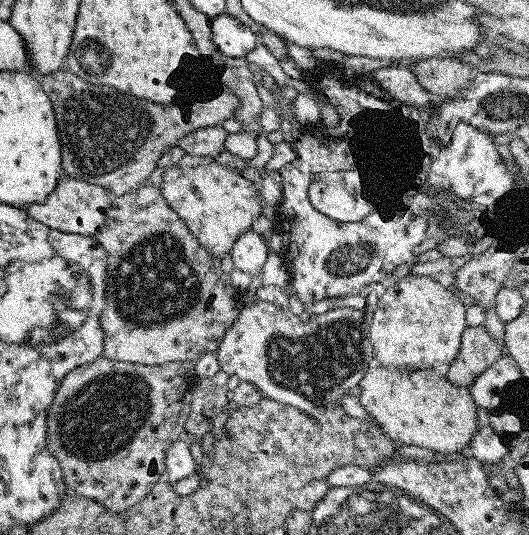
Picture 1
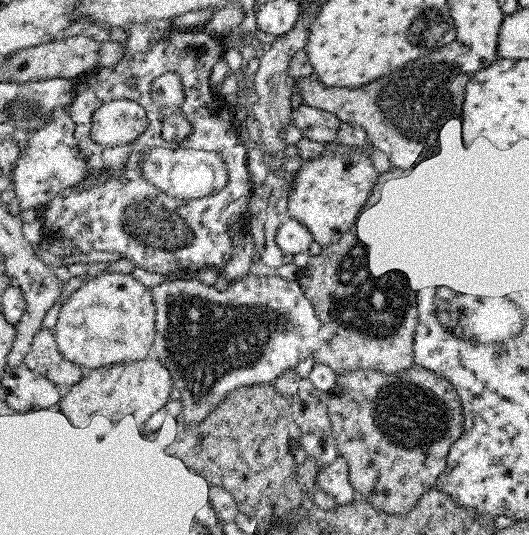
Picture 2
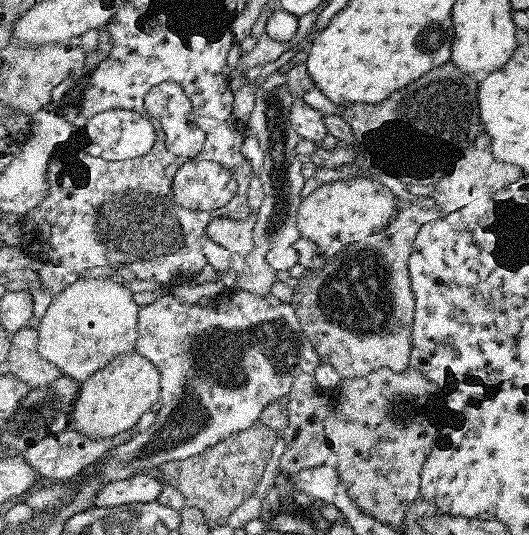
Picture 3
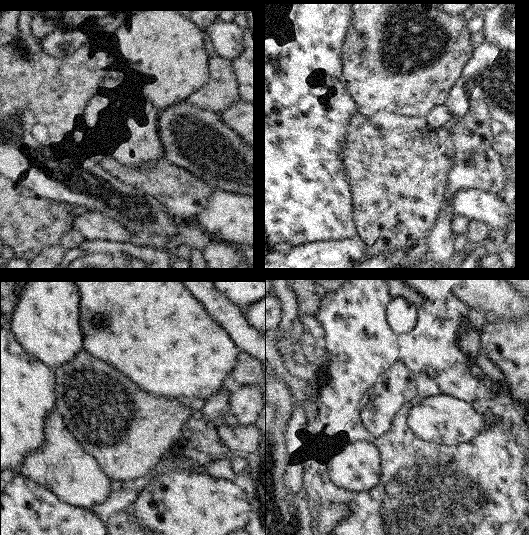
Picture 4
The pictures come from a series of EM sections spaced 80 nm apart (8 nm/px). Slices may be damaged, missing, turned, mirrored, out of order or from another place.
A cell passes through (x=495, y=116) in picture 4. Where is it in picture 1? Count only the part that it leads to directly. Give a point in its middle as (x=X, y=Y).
(x=316, y=368)

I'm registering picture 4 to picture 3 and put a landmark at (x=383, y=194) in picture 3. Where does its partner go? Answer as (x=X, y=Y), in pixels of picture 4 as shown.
(x=164, y=485)

